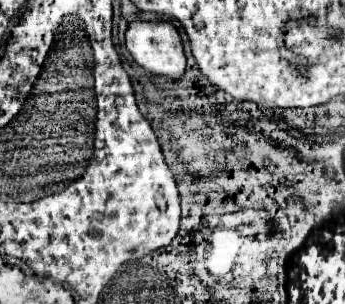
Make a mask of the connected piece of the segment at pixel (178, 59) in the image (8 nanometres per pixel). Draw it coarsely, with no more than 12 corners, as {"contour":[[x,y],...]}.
{"contour":[[133,20],[127,50],[139,66],[179,80],[181,36],[171,22]]}

